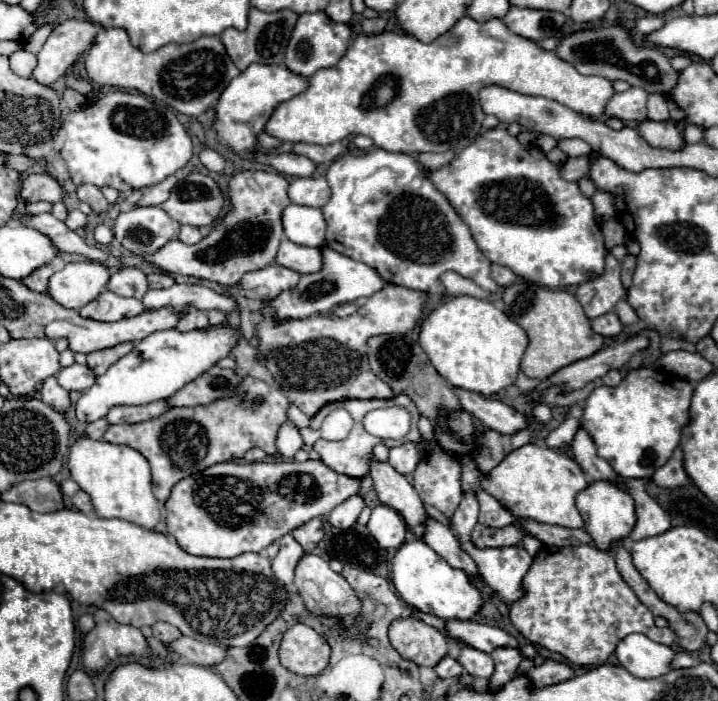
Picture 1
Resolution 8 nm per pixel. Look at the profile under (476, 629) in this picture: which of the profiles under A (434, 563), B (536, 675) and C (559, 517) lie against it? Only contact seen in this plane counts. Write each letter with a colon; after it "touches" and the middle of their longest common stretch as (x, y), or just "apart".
A: touches (458, 619)
B: apart
C: apart

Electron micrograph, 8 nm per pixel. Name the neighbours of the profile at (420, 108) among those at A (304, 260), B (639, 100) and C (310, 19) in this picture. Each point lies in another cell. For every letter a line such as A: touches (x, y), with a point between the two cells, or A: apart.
A: apart
B: touches (607, 102)
C: touches (336, 62)

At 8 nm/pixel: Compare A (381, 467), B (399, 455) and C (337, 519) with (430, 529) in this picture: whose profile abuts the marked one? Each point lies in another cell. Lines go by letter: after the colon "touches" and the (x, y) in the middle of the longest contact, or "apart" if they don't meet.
A: touches (423, 526)
B: apart
C: apart

